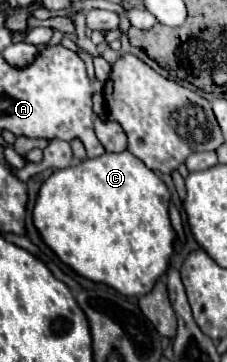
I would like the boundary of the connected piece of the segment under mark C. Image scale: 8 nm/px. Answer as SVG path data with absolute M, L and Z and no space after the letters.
M130 151L104 153L68 169L58 169L42 183L34 205L34 225L60 261L70 265L78 275L104 283L126 297L140 297L150 293L156 281L170 269L176 245L176 233L170 225L168 211L170 201L172 193L168 185L136 155Z

